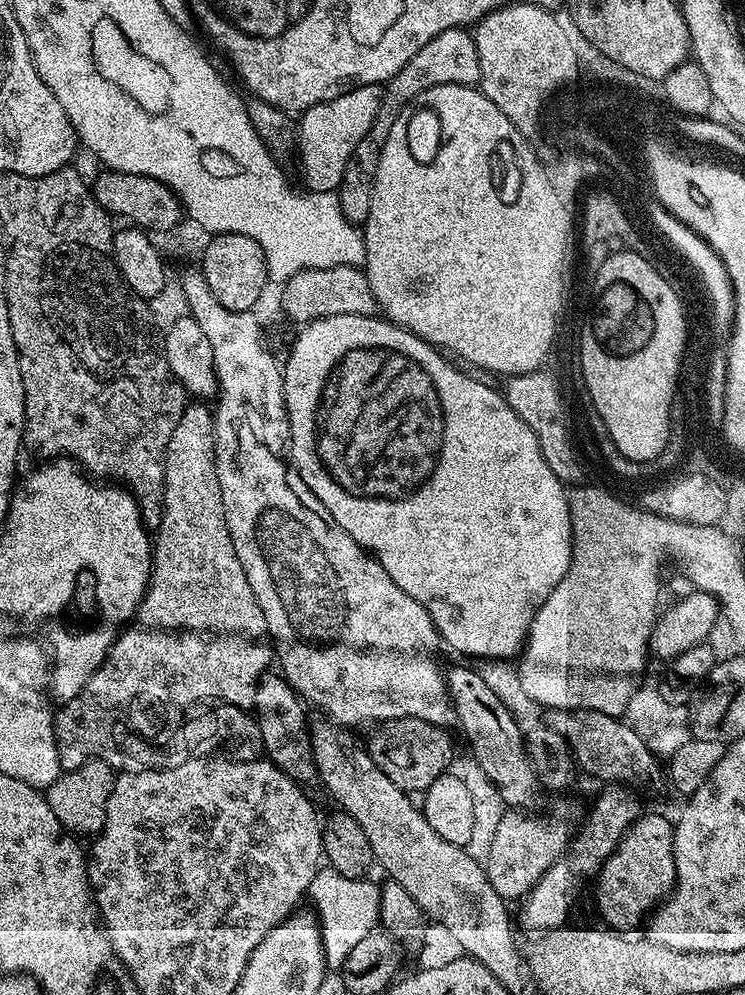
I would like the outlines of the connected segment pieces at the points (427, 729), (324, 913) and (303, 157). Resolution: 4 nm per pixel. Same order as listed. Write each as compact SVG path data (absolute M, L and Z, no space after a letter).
M398 718L385 720L375 729L376 732L366 747L370 758L398 786L409 794L424 794L432 782L440 775L447 773L453 766L452 755L456 748L452 745L452 732L446 728L439 728L430 722L422 722L422 718Z
M324 866L317 872L314 882L310 882L308 896L320 921L320 936L324 939L324 959L329 969L339 969L357 942L366 938L366 934L377 931L380 919L380 890L370 881L368 878L346 878L333 868Z
M379 84L358 86L338 98L315 104L299 113L294 128L294 152L300 155L300 172L304 175L303 187L307 191L336 192L339 189L350 154L358 150L358 142L366 138L370 126L374 126L374 118L378 118L381 95Z

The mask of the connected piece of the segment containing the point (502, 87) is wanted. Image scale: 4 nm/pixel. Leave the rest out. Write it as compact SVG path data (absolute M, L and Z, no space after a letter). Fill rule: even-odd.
M509 2L504 8L494 10L480 19L480 23L475 25L474 35L478 46L480 91L486 94L486 98L490 98L490 102L494 102L494 106L498 106L498 110L502 110L502 114L506 114L506 118L510 118L510 122L514 122L517 132L529 138L535 137L548 99L559 88L577 82L579 77L577 59L569 47L566 30L559 25L559 15L547 8L539 8L535 2Z

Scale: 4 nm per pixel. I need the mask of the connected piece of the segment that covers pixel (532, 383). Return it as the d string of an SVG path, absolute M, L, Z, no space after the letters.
M537 370L507 377L503 381L502 395L504 401L514 410L514 414L518 414L518 418L522 418L522 422L526 422L526 426L534 430L538 446L542 446L542 458L546 458L546 466L550 466L550 470L554 470L554 474L566 486L576 486L583 481L580 479L584 476L584 468L576 457L576 448L572 445L571 438L568 437L570 429L561 424L560 401L556 397L561 385L557 377L555 380L550 373L544 371Z

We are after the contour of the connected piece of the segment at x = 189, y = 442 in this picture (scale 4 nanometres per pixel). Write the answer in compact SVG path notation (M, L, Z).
M189 403L178 426L174 426L174 434L170 434L164 455L164 505L160 527L154 532L152 563L148 592L134 623L117 635L108 659L90 682L77 696L63 701L55 713L56 749L64 772L72 772L88 760L107 757L116 744L112 737L116 724L134 726L153 738L167 736L180 718L181 709L199 695L228 696L235 707L255 709L260 680L273 667L274 641L266 626L266 614L262 614L262 606L258 606L258 598L246 582L246 570L238 562L226 526L216 469L216 421L207 403Z

